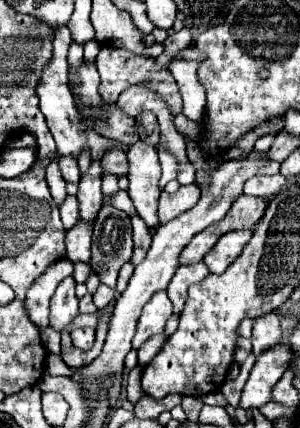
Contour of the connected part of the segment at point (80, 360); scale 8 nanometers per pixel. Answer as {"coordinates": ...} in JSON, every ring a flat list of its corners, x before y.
{"coordinates":[[107,304,99,314,101,314,101,318,99,318,99,324,97,324,97,340,95,340,95,344,93,344,93,348,91,350,75,350,75,348,67,348,67,350,63,350,61,348,61,358,63,358,63,362,67,364,67,366,71,366,71,368,83,368,83,366,87,366,87,364,91,364,91,360,95,360,99,354,101,354,101,348,103,348,103,344,105,344,105,334,107,334,107,324,109,324,109,320,111,320,111,310,113,310,115,306,113,304]]}

